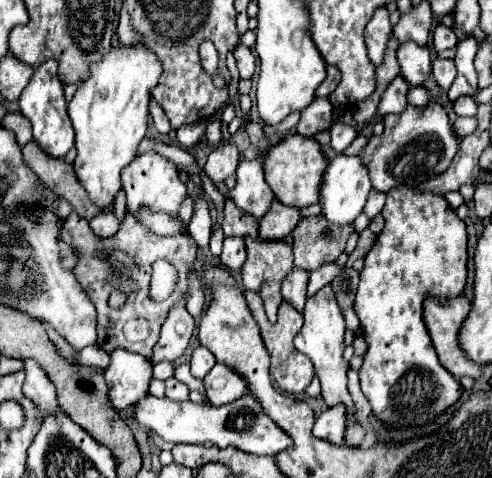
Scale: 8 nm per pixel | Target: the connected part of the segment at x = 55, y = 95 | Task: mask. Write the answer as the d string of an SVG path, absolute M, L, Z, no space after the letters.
M46 60L34 70L32 80L28 82L28 86L20 96L20 112L32 122L34 142L38 142L38 146L46 154L54 158L62 158L74 146L74 128L68 118L68 102L64 98L64 86L56 74L54 60Z

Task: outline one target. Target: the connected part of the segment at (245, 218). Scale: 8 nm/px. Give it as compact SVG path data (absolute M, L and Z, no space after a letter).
M226 200L222 230L224 230L224 236L254 236L254 238L258 238L258 218L236 208L236 204L232 200Z

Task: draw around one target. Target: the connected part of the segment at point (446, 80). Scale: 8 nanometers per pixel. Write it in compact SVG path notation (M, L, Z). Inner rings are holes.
M436 58L436 60L432 62L432 68L434 68L434 78L436 78L436 82L438 82L444 90L448 90L450 84L454 82L454 78L456 78L456 66L454 66L454 62L452 62L452 60L446 60L446 58Z

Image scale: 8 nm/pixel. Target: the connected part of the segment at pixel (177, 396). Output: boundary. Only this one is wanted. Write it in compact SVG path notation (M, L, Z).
M168 378L164 384L166 384L166 398L176 400L176 402L188 400L188 386L186 384L178 382L176 378Z

